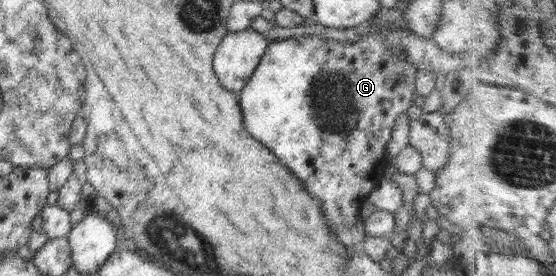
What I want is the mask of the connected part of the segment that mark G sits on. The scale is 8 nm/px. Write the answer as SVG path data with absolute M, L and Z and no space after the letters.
M367 34L355 44L299 36L270 42L249 83L237 93L244 128L303 182L311 197L322 203L332 233L346 249L359 249L365 239L360 209L370 191L384 180L384 172L390 166L386 145L395 119L413 105L418 75L419 69L409 64L407 52L393 52L379 36Z

